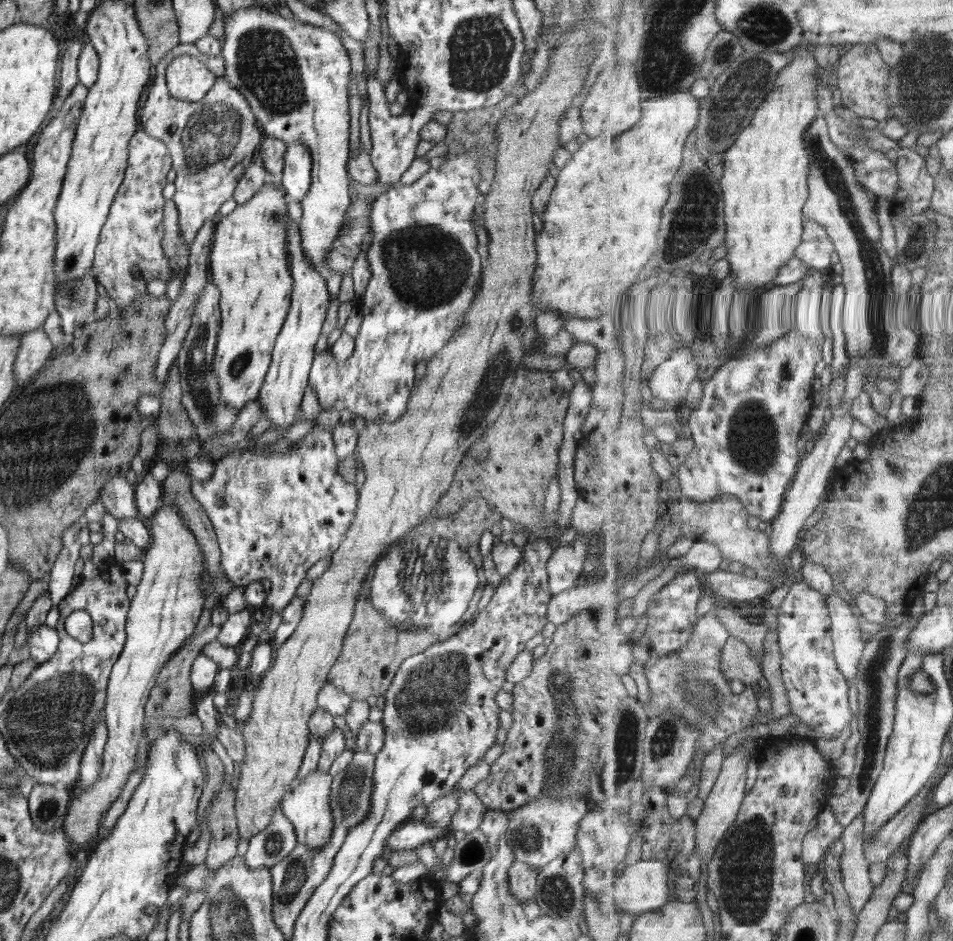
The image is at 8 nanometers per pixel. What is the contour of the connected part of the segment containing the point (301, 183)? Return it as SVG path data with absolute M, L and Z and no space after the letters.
M302 141L287 143L286 153L284 153L282 184L288 198L302 202L311 185L311 168L310 149L306 148L306 145L302 145Z

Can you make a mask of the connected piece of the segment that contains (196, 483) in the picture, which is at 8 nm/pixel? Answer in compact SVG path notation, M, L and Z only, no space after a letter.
M314 425L312 431L308 432L308 435L304 436L302 440L298 440L292 450L288 450L288 452L274 452L270 448L264 454L260 454L260 452L255 454L252 452L253 448L250 447L252 442L253 439L242 441L234 452L230 452L229 455L216 461L215 470L210 480L201 481L193 477L191 479L191 492L194 498L198 500L198 504L206 510L206 516L208 516L212 528L214 528L214 534L216 534L216 540L218 540L218 548L220 548L220 566L222 566L224 574L226 574L230 582L233 582L234 587L245 588L253 580L260 580L262 578L270 580L272 590L268 598L266 598L265 603L272 612L280 612L296 597L296 590L304 578L306 578L306 571L311 566L314 566L314 563L318 562L318 560L325 556L331 556L339 548L342 539L346 536L347 530L354 520L359 491L355 483L349 483L339 473L339 459L335 452L332 431L330 432L318 427L318 425Z

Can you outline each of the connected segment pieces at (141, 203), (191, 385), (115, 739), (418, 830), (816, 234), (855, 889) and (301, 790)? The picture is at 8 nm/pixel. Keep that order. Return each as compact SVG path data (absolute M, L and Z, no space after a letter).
M137 130L129 142L128 166L122 184L110 206L108 218L102 226L95 250L92 274L107 290L114 304L121 310L139 296L148 292L146 280L132 275L132 266L147 260L148 276L169 282L172 268L164 254L161 242L164 238L162 226L163 208L166 202L162 190L167 184L168 172L172 170L172 157L164 141L154 139L144 130Z
M208 276L206 285L194 306L191 324L185 335L182 347L177 356L178 369L180 370L180 385L182 386L182 405L188 411L190 423L196 427L200 443L205 444L214 435L228 431L240 410L228 408L220 400L220 390L217 388L217 379L213 374L212 364L217 337L220 331L221 311L220 294L218 285Z
M162 500L147 524L152 535L152 547L145 552L144 573L126 616L126 642L108 680L103 710L108 729L104 765L98 779L71 798L60 825L73 857L81 849L92 849L99 842L98 834L106 812L120 797L136 768L138 744L144 732L144 710L150 691L170 655L192 635L204 610L205 600L201 596L204 554L196 536L180 518L178 508Z
M418 822L415 824L404 824L391 834L388 840L384 842L383 850L406 850L416 849L426 842L431 842L434 838L447 836L450 831L431 828L429 825Z
M807 218L805 237L797 256L815 268L830 272L836 251L836 243L828 229L822 223Z
M860 814L850 826L846 827L846 834L840 838L845 846L842 856L844 868L844 886L848 890L848 903L856 910L860 917L865 905L874 893L875 883L870 876L871 864L866 861L865 850L865 815Z
M314 769L309 776L295 783L291 792L283 798L281 810L283 816L292 824L295 829L297 842L306 844L311 850L319 850L329 842L329 835L332 833L333 823L330 813L331 808L331 787L334 784L333 777L329 771Z

